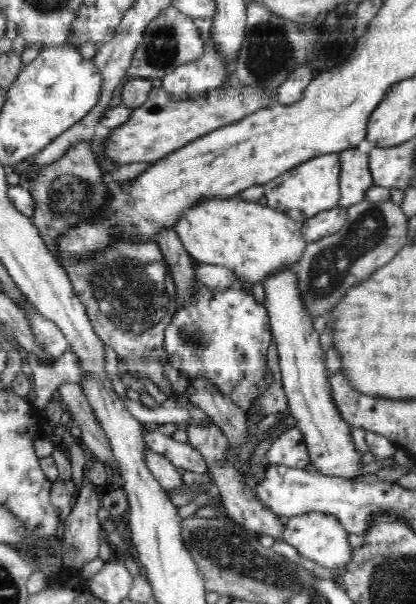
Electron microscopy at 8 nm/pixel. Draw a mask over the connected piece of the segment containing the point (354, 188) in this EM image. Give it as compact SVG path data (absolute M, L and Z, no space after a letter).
M357 147L339 152L341 158L340 202L348 208L365 200L365 193L374 184L369 169L369 154Z

